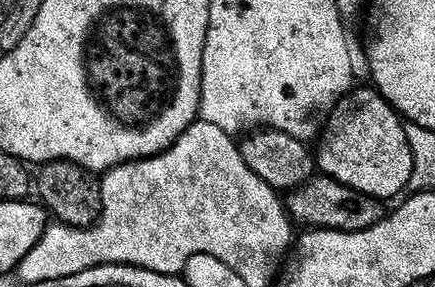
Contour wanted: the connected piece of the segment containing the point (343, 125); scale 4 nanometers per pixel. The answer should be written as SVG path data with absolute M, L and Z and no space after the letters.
M366 85L338 98L324 120L320 139L321 148L316 148L315 158L326 178L382 201L390 201L409 187L414 158L407 141L405 123L395 108L372 86Z

